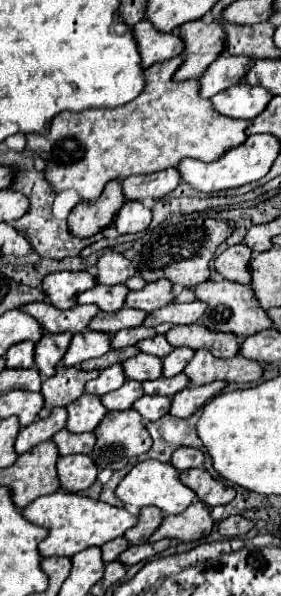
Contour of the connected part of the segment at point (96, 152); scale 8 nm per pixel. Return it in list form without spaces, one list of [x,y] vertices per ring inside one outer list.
[[[178,55],[148,67],[148,87],[132,103],[116,109],[60,113],[52,121],[50,133],[26,135],[28,151],[44,151],[42,159],[48,161],[46,179],[52,189],[58,193],[76,189],[82,199],[94,201],[112,179],[178,167],[184,157],[214,161],[228,149],[242,145],[246,141],[246,127],[252,121],[220,115],[210,99],[200,97],[198,79],[174,81],[172,77],[182,61],[184,57]]]

